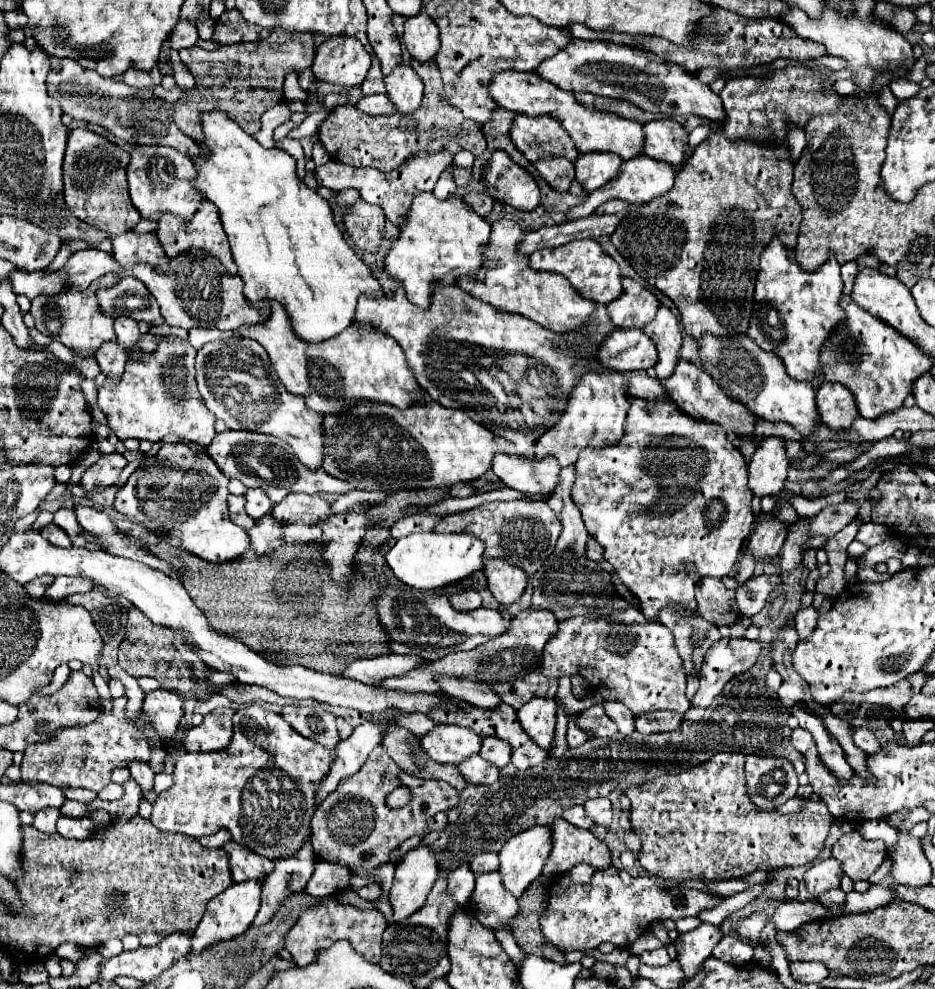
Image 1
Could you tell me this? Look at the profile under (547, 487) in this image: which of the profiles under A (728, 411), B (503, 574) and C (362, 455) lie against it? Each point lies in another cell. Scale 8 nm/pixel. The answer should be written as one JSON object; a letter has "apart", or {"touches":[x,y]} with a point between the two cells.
{"A":"apart","B":"apart","C":{"touches":[503,453]}}

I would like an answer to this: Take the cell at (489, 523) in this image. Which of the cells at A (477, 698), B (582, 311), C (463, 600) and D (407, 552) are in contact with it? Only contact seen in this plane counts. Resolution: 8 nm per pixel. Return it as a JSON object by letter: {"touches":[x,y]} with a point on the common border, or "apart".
{"A":"apart","B":"apart","C":"apart","D":{"touches":[466,534]}}

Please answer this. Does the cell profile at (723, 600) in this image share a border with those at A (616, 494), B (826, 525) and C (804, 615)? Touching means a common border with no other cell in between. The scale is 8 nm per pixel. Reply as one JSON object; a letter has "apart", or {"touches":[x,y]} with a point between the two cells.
{"A":{"touches":[694,590]},"B":"apart","C":"apart"}

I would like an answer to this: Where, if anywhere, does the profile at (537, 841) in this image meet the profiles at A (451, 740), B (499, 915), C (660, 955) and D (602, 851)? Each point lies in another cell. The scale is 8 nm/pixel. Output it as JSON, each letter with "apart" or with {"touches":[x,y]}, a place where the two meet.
{"A":"apart","B":{"touches":[504,887]},"C":"apart","D":{"touches":[552,849]}}

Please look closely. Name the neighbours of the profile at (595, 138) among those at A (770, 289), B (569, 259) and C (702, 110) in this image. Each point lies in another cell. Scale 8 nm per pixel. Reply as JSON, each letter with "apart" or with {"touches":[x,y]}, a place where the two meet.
{"A":"apart","B":"apart","C":{"touches":[552,83]}}

